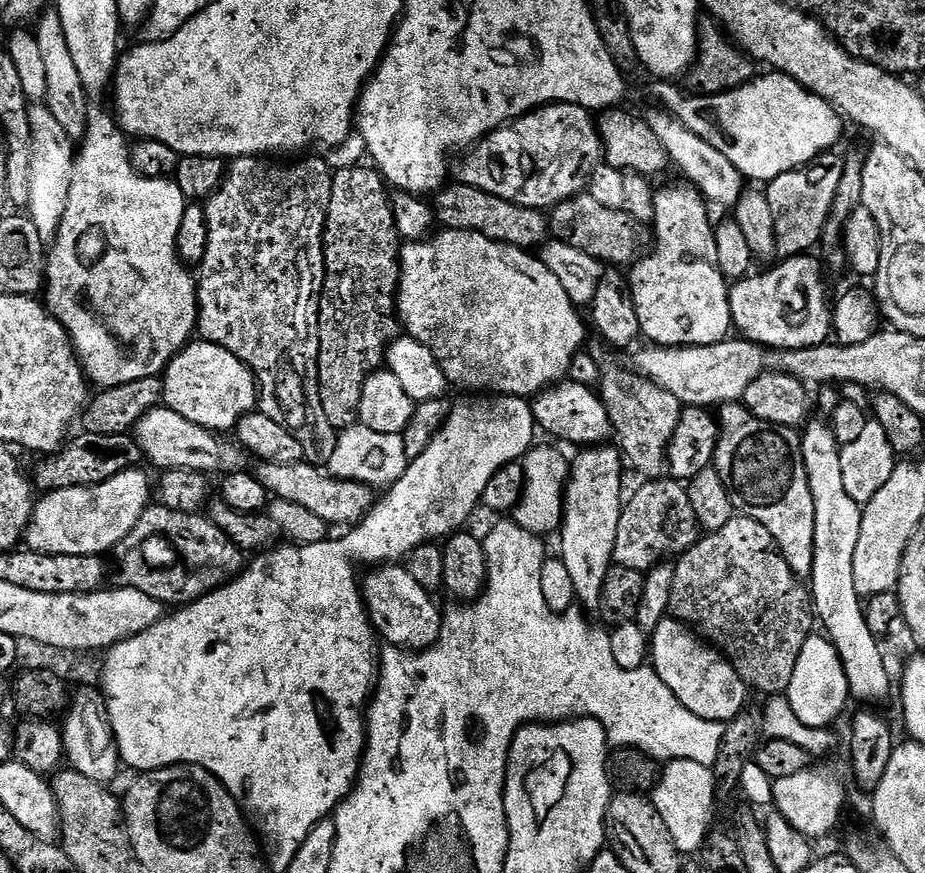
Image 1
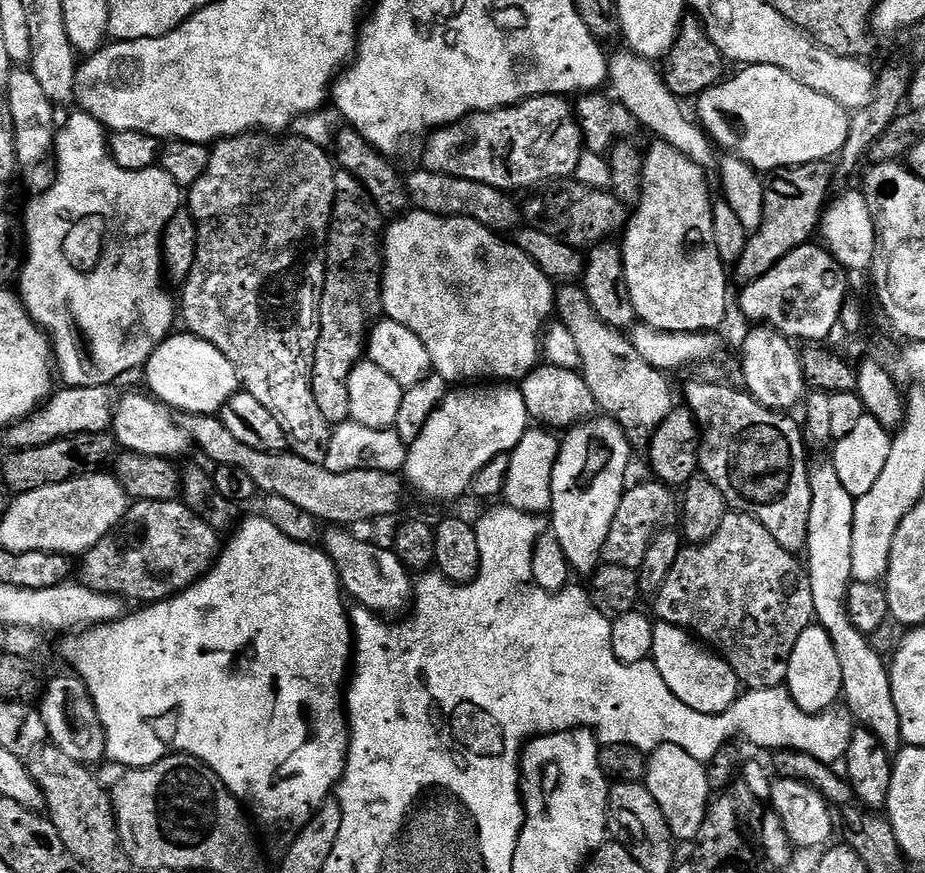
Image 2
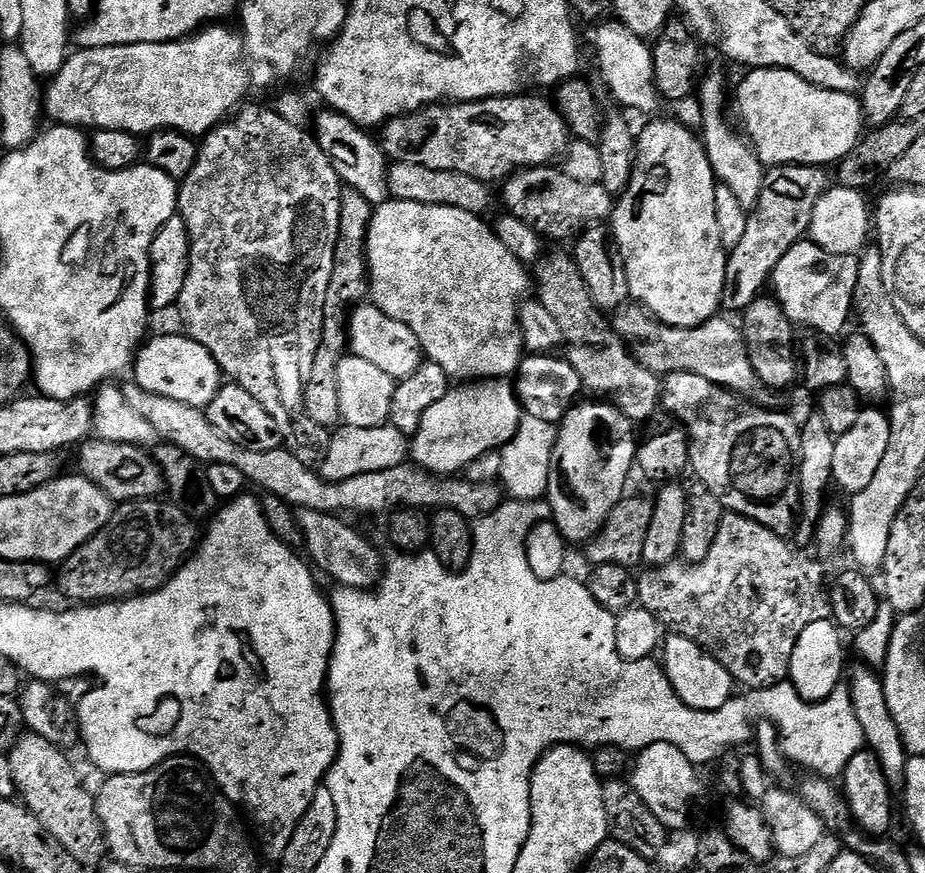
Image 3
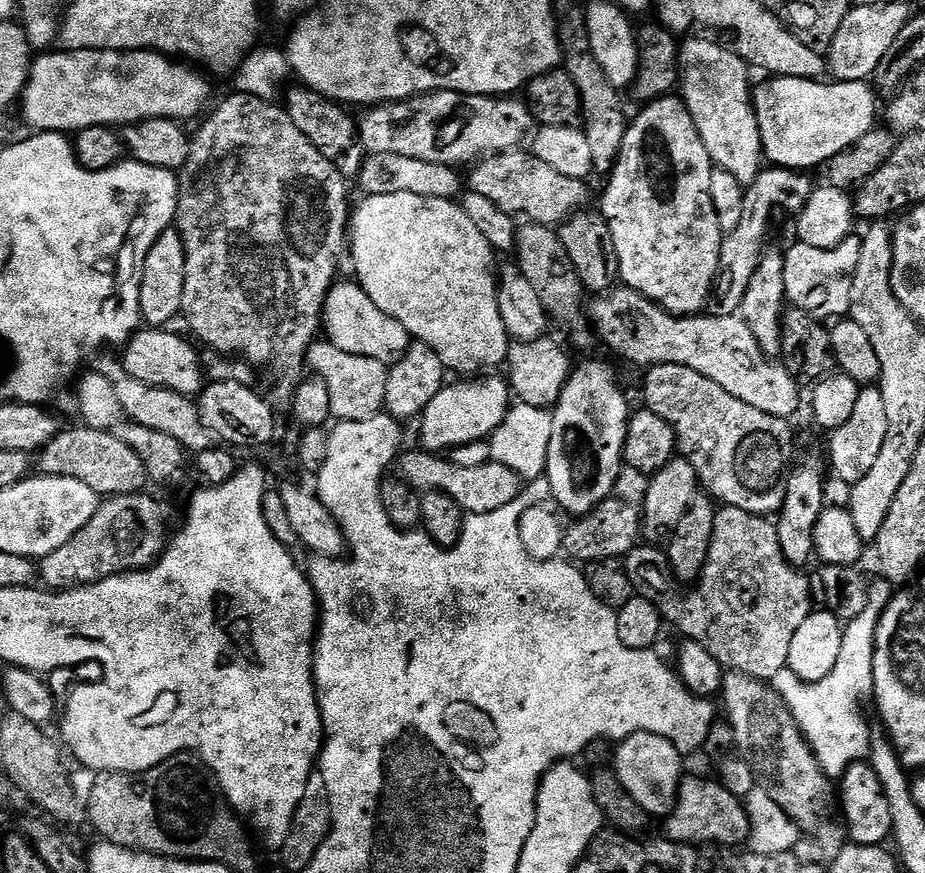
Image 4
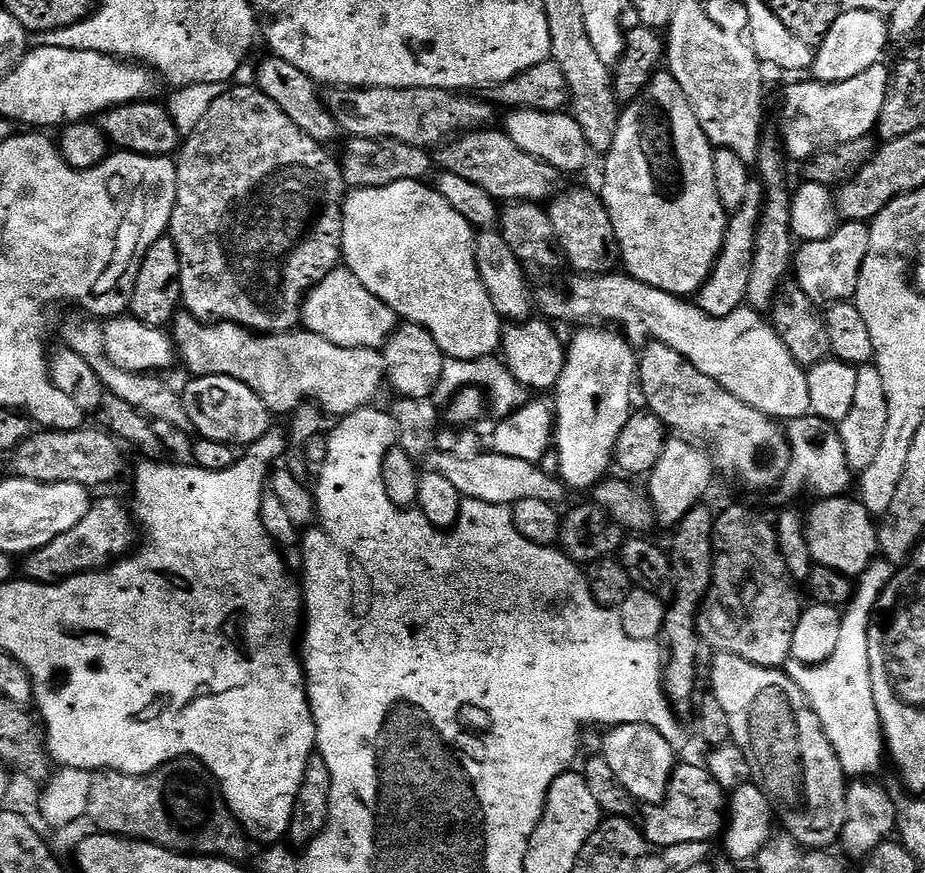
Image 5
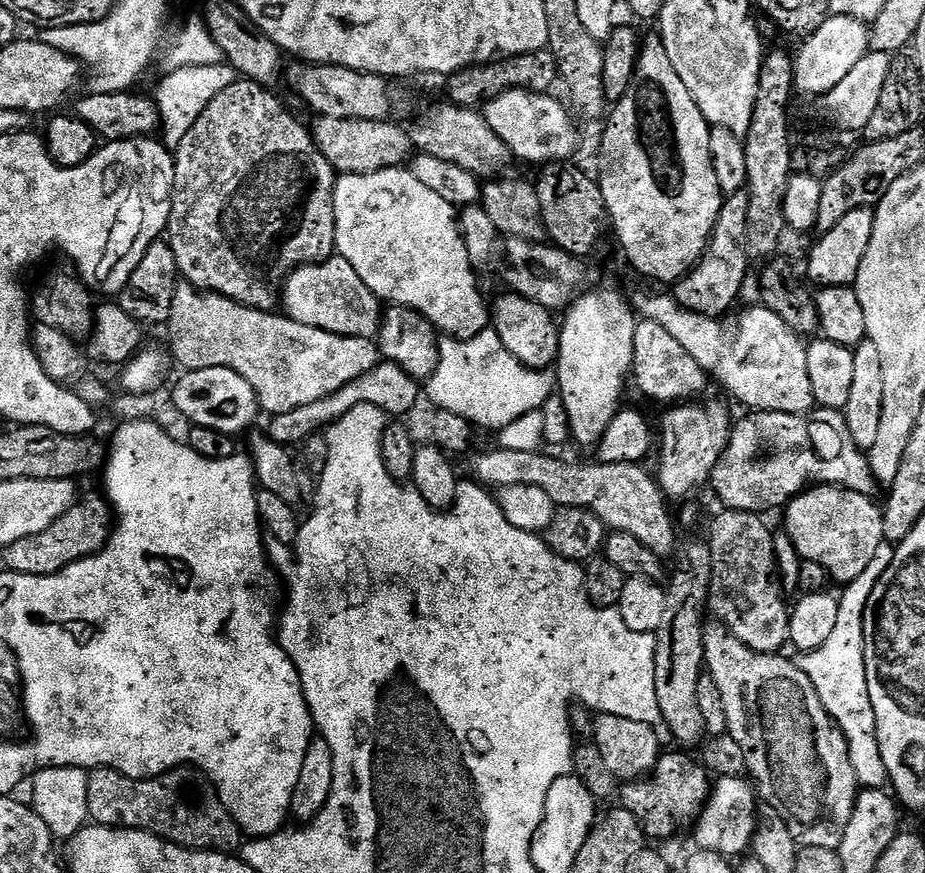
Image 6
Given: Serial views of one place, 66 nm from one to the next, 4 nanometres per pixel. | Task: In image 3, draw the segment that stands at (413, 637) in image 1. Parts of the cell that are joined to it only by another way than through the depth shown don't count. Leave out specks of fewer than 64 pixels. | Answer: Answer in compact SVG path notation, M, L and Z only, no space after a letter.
M300 508L298 515L300 517L300 529L304 535L303 547L308 548L307 555L310 557L311 563L315 565L321 573L325 572L328 576L333 576L339 585L350 588L366 588L373 589L382 579L382 569L385 567L385 557L380 557L380 552L367 540L364 536L359 536L352 528L347 528L343 524L339 515L331 512L319 512L310 508Z

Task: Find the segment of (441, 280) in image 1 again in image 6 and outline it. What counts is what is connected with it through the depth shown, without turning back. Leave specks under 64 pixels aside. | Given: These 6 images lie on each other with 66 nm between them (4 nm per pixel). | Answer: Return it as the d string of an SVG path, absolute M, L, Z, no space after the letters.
M407 167L384 168L381 172L372 172L366 176L341 175L336 181L334 190L334 222L336 223L336 252L346 262L350 262L354 270L358 270L358 278L362 278L362 282L366 282L369 290L379 296L381 301L392 306L412 308L413 311L425 316L435 326L437 333L454 340L472 340L489 327L490 308L487 303L484 305L484 296L476 289L478 273L473 270L470 258L466 254L466 242L460 234L456 205L446 202L446 198L434 194L434 190L429 190L427 186L422 186L422 182L418 182L418 178L414 178L414 174Z

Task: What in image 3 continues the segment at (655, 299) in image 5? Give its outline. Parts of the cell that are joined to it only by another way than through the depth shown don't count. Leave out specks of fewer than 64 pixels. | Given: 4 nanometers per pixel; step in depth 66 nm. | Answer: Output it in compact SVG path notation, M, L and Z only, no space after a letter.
M632 302L619 309L614 316L614 327L618 335L624 340L624 345L632 351L632 355L642 366L646 366L650 371L657 374L667 374L670 372L689 372L698 374L710 382L719 384L721 388L727 388L730 392L737 394L748 394L758 388L756 371L748 357L748 346L744 343L744 333L739 327L736 328L728 320L713 318L707 320L702 326L697 328L675 328L666 326L656 319L646 308L641 308L639 304Z

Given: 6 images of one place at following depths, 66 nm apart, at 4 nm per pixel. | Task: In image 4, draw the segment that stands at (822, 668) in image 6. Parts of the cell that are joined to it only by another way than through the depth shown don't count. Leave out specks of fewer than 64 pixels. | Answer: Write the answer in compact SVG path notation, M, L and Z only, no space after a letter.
M879 579L871 581L866 610L858 618L847 621L842 638L842 654L838 654L838 662L826 678L808 684L791 670L781 672L778 677L781 698L792 712L796 725L804 733L804 739L812 747L812 753L829 778L839 778L851 764L863 761L872 745L874 732L873 729L868 729L868 720L864 717L864 699L867 696L869 699L874 692L872 667L878 622L894 595L893 585L887 579Z

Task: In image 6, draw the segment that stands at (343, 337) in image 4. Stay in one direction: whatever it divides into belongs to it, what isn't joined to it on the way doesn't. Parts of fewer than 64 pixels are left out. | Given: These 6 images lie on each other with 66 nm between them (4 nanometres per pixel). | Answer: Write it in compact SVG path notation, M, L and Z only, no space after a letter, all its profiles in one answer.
M339 254L322 264L305 264L288 275L282 284L282 308L288 319L296 320L299 324L314 326L318 330L326 330L338 336L353 336L354 338L369 339L375 337L380 330L382 319L382 301L358 278L358 270L350 266Z

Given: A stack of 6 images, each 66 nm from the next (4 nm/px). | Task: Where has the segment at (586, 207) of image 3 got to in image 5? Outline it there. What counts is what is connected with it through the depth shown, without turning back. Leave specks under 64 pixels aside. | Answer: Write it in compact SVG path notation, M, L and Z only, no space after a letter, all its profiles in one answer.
M492 131L464 132L462 138L453 139L447 146L441 147L438 152L439 167L445 172L458 174L458 178L466 178L466 182L474 182L474 186L486 190L486 194L490 194L497 202L527 202L540 206L551 201L557 195L556 183L562 180L561 173L557 172L554 166L526 154L526 150L518 150L518 146L514 146L514 142L508 137L507 131Z

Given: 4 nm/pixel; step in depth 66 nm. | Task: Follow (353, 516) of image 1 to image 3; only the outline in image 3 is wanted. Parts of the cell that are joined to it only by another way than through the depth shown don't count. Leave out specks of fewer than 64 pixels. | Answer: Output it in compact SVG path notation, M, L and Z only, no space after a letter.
M135 382L125 383L123 390L124 396L130 402L130 406L134 406L134 410L138 410L138 414L142 414L142 418L146 418L154 426L157 435L163 441L180 446L182 450L192 455L201 465L229 463L231 466L238 466L248 482L251 482L253 485L256 483L258 487L265 488L263 491L267 495L282 498L293 506L310 508L319 512L331 512L333 514L384 511L384 513L387 513L389 510L402 508L414 508L417 510L449 508L463 516L479 518L490 515L495 508L499 508L506 500L506 493L499 483L482 482L481 484L476 484L472 480L457 478L455 475L436 475L424 468L420 468L419 465L413 462L395 464L393 468L387 468L381 472L367 472L366 474L351 476L345 480L326 480L317 469L298 462L298 458L294 458L294 454L288 451L287 447L281 446L274 450L250 450L244 444L230 442L230 438L226 438L226 434L222 434L222 430L218 430L218 426L214 426L214 422L210 422L205 409L195 408L186 402L176 402L174 398L166 398L162 394L148 392Z

